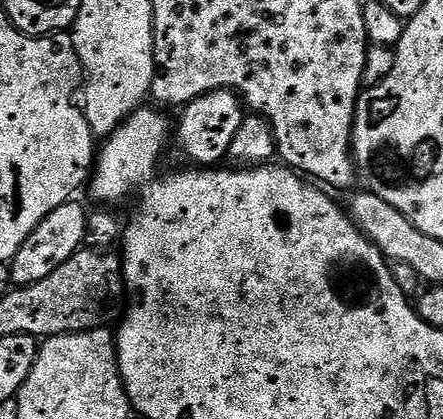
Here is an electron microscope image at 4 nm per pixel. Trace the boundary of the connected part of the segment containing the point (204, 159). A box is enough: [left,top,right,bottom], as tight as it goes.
[177,89,247,169]

